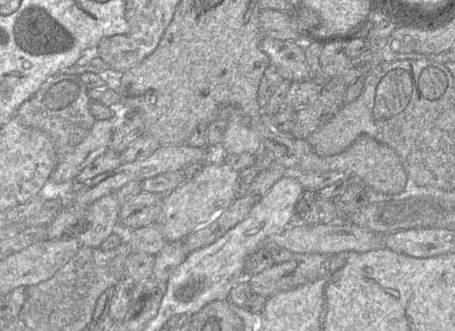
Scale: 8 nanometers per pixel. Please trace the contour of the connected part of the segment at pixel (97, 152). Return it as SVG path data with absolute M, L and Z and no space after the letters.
M113 116L106 120L95 120L83 141L60 160L50 179L55 183L75 180L85 167L109 150L113 131Z

